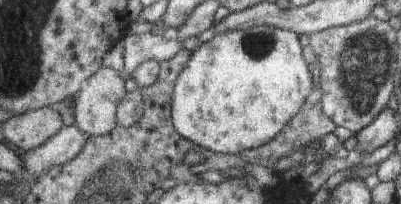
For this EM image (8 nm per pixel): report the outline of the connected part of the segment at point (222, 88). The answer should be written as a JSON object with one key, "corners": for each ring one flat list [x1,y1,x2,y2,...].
{"corners":[[267,25,227,31,220,36,215,35,192,52,176,80,171,120,180,136,202,148,222,155,246,153,275,138,300,112,313,86,309,66,296,33]]}

